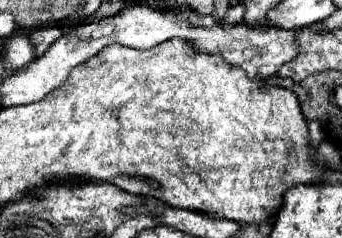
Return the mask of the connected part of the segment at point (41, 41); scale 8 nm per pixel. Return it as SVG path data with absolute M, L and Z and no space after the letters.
M47 26L47 28L39 28L35 32L31 32L31 44L35 44L35 52L39 52L39 56L45 54L45 50L61 36L59 28Z

